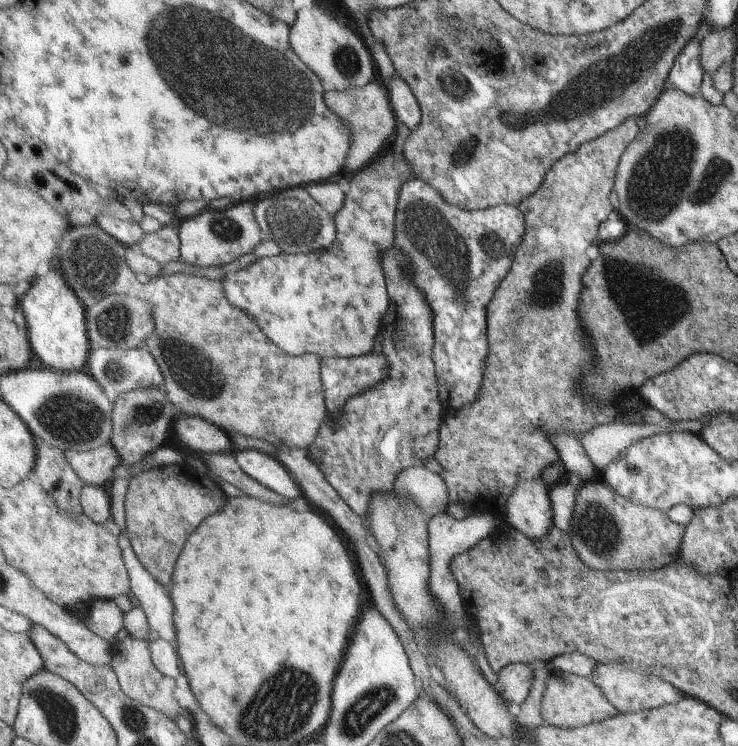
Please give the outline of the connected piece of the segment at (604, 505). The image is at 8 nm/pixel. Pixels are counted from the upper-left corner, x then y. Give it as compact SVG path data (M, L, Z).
M602 479L584 482L576 500L568 534L580 560L590 568L597 571L649 571L678 562L686 528L676 524L668 513L637 505L620 496Z

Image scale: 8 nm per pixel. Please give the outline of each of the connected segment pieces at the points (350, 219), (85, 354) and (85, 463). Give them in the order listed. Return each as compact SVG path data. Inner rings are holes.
M395 149L391 153L387 153L384 156L381 155L380 157L377 157L368 166L361 168L360 170L357 170L354 176L352 176L352 178L350 179L345 178L343 182L344 192L346 192L346 199L343 200L342 208L338 212L336 212L335 215L333 215L333 219L336 225L336 238L334 239L334 242L331 244L330 248L320 252L319 254L312 254L312 255L292 254L289 250L287 250L275 257L259 258L259 260L256 263L252 264L252 266L248 267L247 269L239 271L237 273L229 274L228 276L226 276L224 280L222 280L222 282L225 284L225 289L227 290L227 295L229 296L229 299L235 305L238 305L240 308L243 308L245 311L248 311L259 322L260 326L263 328L263 331L265 333L268 333L268 336L273 341L276 341L276 344L279 344L286 352L289 352L292 355L300 355L301 353L310 353L310 354L315 354L319 358L326 358L326 357L352 358L352 357L360 357L360 354L370 353L370 350L372 350L372 304L390 304L390 295L388 294L388 292L386 292L387 284L385 281L383 270L381 269L382 266L380 266L380 262L379 262L380 252L382 252L382 250L390 249L392 247L392 240L394 240L394 218L396 212L396 203L398 202L398 192L401 189L400 186L402 186L402 184L406 183L410 179L418 179L418 178L413 178L412 164L410 164L404 158L402 152L400 153L397 149Z
M54 268L21 294L21 304L37 362L57 371L84 371L91 360L92 341L87 306L69 285L64 274Z
M112 442L89 451L67 451L67 460L81 476L84 484L106 486L116 480L116 470L121 464Z

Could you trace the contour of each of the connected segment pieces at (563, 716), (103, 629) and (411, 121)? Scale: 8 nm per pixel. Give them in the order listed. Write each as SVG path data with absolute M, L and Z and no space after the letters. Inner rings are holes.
M551 673L546 682L541 703L541 715L546 724L561 729L571 729L612 719L619 710L607 699L603 690L590 678Z
M98 599L87 616L87 625L103 639L114 645L118 634L125 632L124 612L113 600Z
M395 72L393 80L389 82L389 87L391 101L400 122L410 130L418 127L422 122L422 108L408 83Z

